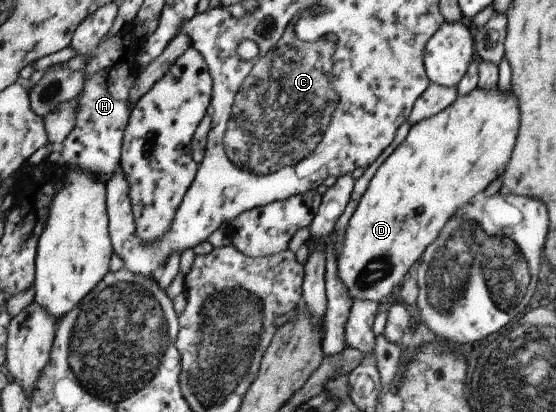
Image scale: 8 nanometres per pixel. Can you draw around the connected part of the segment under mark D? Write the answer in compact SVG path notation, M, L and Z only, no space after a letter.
M482 87L475 88L470 94L458 95L458 98L446 110L440 112L432 118L423 120L412 126L408 132L407 137L393 150L393 153L377 168L375 175L371 179L369 186L358 203L351 219L346 228L344 235L344 248L338 258L339 275L346 286L350 289L351 297L354 299L364 299L369 301L376 301L379 303L388 303L391 300L394 288L398 284L402 285L404 280L409 276L408 270L412 268L412 264L416 264L421 260L426 252L426 249L434 244L434 241L445 230L445 226L454 215L458 214L460 210L469 204L476 196L480 196L494 180L501 178L506 172L508 163L512 158L514 146L516 146L516 136L520 130L520 108L518 108L518 98L512 90L506 92L495 89L485 89Z

